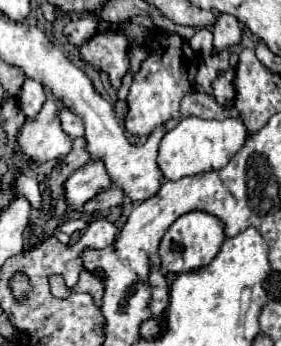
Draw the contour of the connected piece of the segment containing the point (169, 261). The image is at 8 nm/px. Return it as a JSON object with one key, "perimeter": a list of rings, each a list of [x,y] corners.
{"perimeter":[[[207,212],[183,214],[169,226],[169,230],[165,232],[165,236],[161,240],[161,246],[159,246],[161,272],[163,274],[167,274],[167,272],[179,274],[179,272],[189,272],[189,270],[207,266],[221,250],[223,240],[225,240],[225,234],[223,234],[223,224],[219,218],[215,218]]]}

